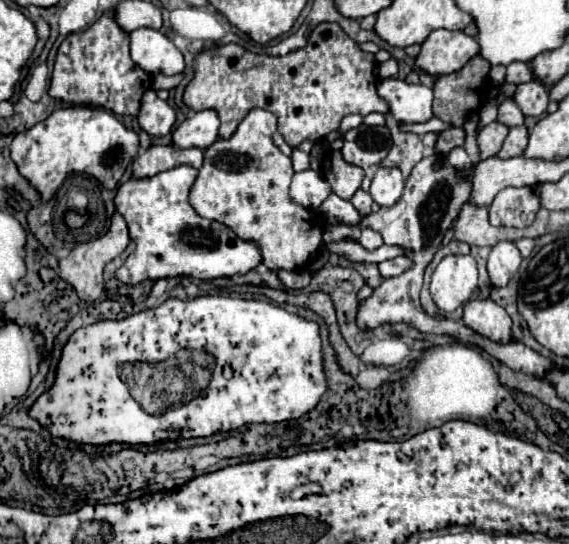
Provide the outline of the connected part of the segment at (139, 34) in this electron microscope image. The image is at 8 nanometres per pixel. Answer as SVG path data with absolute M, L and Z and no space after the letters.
M137 28L129 34L131 60L147 74L181 74L185 68L183 54L175 44L153 28Z

